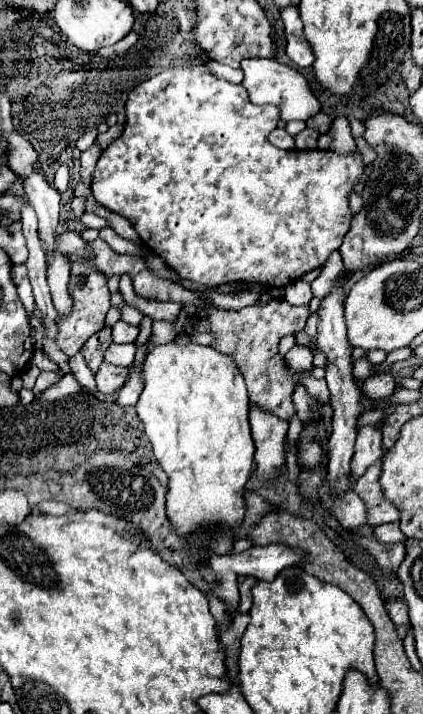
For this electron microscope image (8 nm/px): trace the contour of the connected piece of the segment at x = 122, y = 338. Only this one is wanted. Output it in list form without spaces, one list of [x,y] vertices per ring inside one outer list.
[[[120,320],[112,326],[112,336],[114,336],[114,342],[136,342],[138,330],[134,330],[130,324]]]

